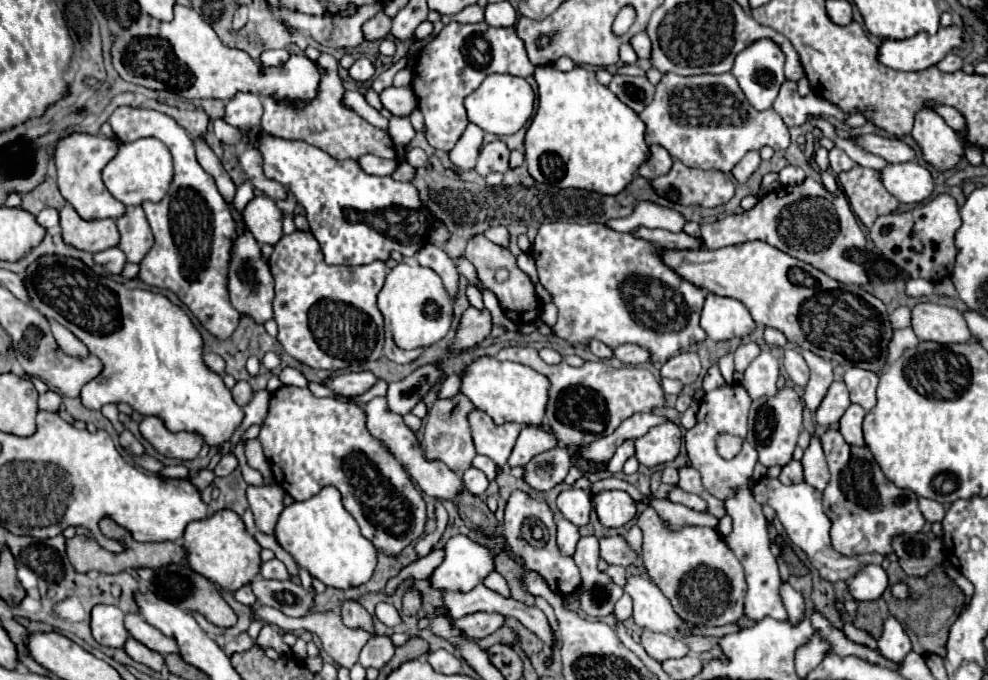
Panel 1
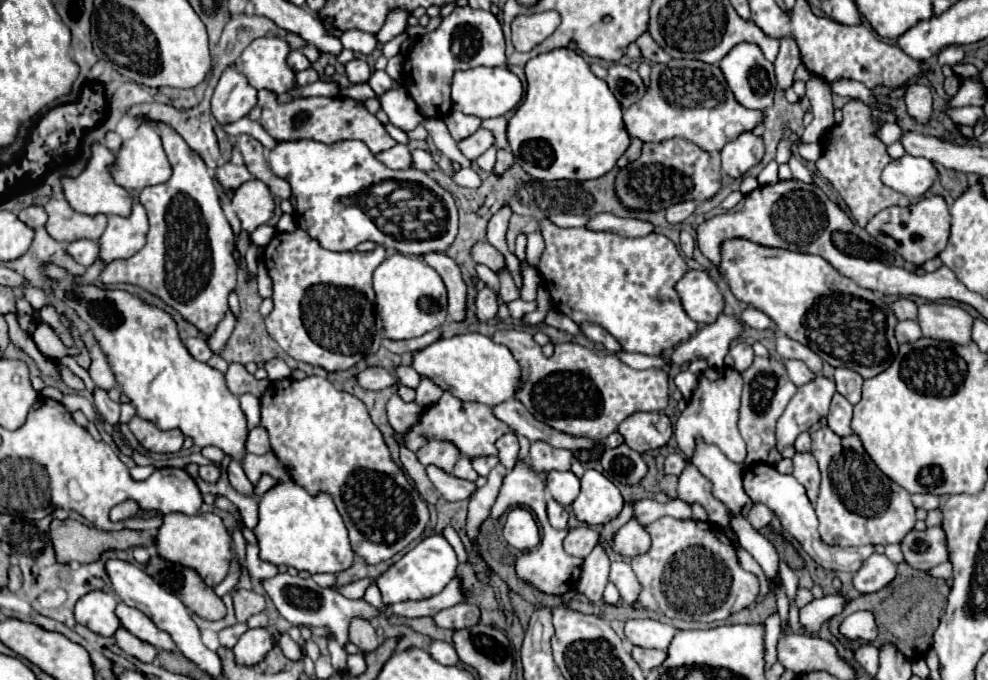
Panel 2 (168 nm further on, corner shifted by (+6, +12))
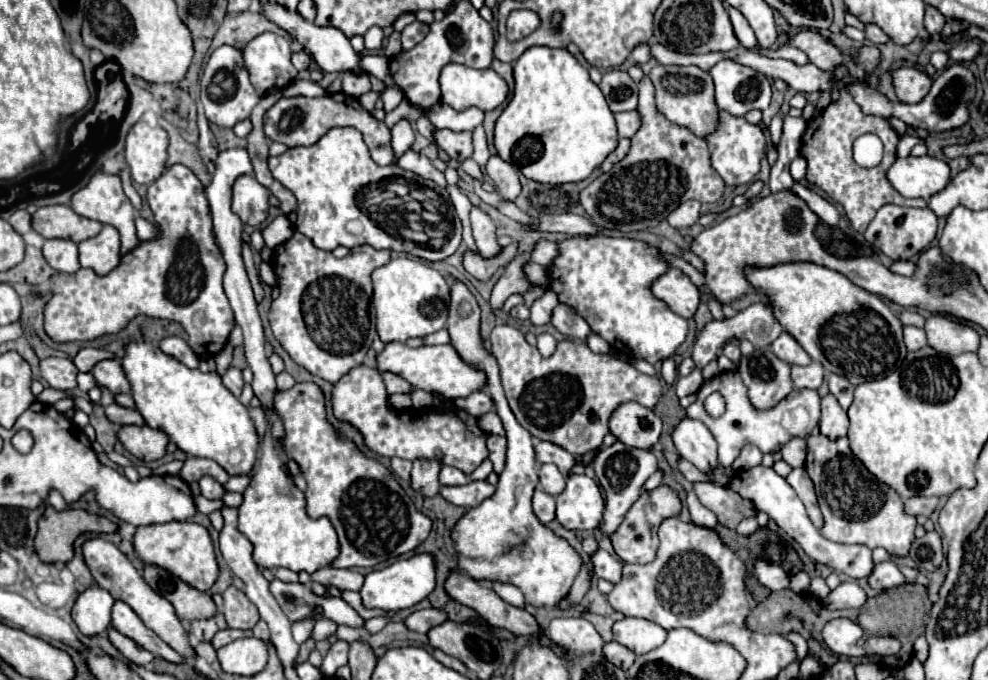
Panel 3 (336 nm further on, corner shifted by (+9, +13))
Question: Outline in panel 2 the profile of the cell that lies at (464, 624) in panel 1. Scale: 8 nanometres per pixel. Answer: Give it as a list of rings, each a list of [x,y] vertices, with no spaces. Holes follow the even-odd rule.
[[[462,602],[462,604],[456,604],[452,608],[440,610],[434,616],[434,620],[436,620],[436,624],[440,628],[452,628],[452,630],[470,628],[470,626],[474,626],[474,624],[480,622],[480,608],[472,606],[468,602]]]

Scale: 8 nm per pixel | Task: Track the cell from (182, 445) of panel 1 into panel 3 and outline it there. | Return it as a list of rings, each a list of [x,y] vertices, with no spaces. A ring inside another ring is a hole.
[[[123,425],[117,433],[117,439],[131,455],[135,455],[137,459],[141,459],[145,463],[161,459],[165,455],[167,443],[169,443],[169,439],[163,431],[151,429],[147,425],[143,425],[143,427]]]

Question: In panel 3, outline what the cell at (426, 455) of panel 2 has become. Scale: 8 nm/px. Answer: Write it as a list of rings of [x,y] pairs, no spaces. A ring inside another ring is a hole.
[[[413,461],[411,469],[411,487],[419,491],[425,499],[439,493],[439,461]]]

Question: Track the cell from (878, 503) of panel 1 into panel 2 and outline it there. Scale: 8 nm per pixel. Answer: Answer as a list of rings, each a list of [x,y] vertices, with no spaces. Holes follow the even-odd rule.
[[[822,426],[812,434],[812,448],[822,472],[816,516],[820,520],[820,536],[826,544],[886,546],[900,542],[914,528],[916,508],[910,502],[910,494],[878,470],[856,434],[848,436],[844,444],[844,438]]]

